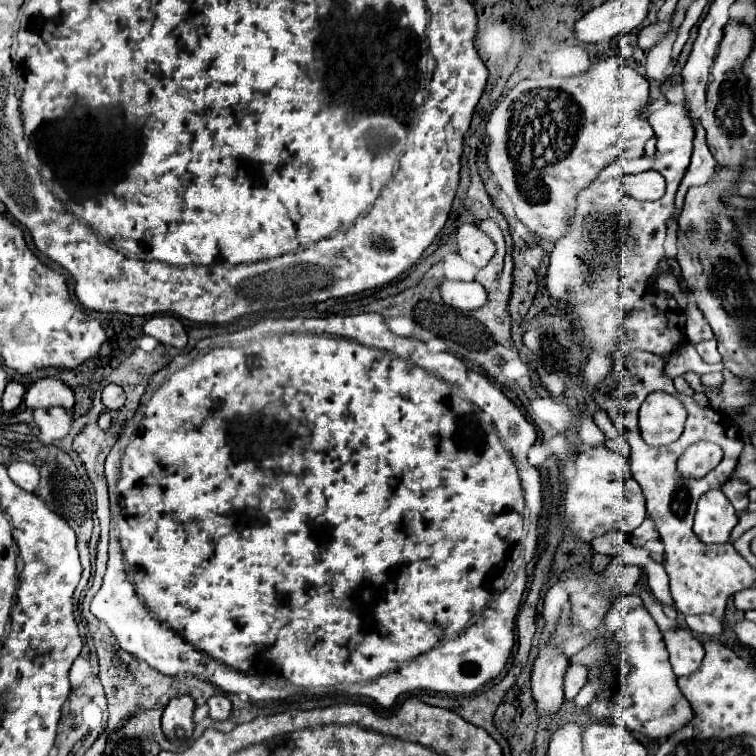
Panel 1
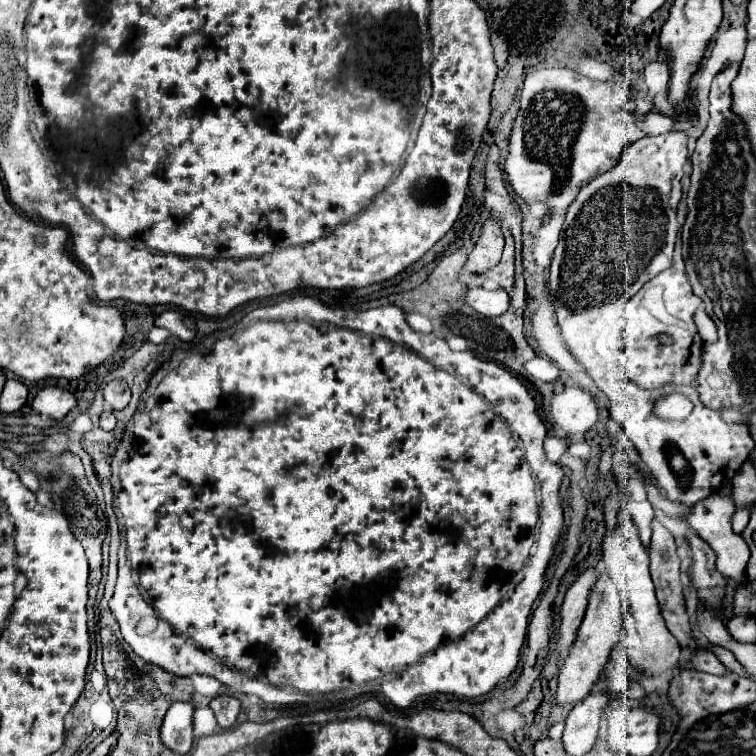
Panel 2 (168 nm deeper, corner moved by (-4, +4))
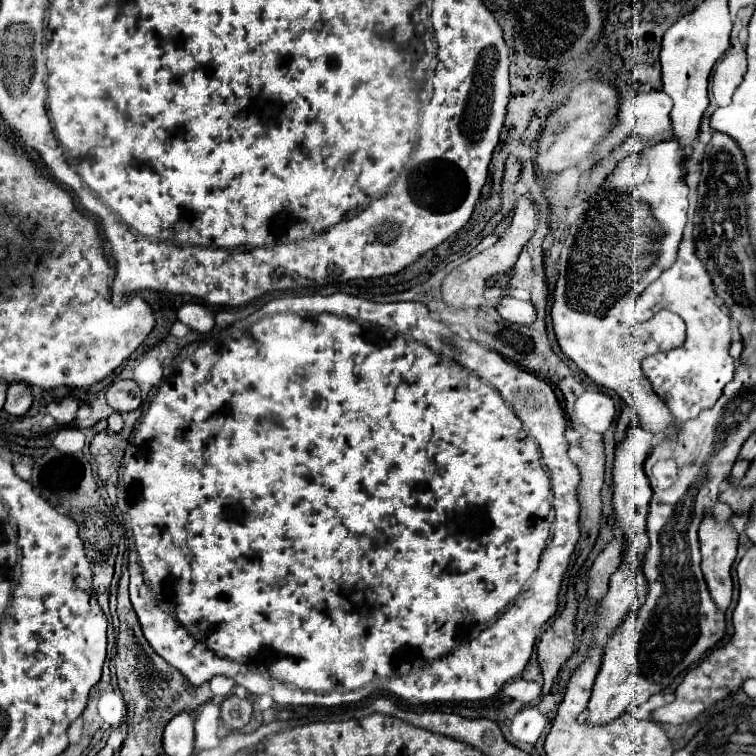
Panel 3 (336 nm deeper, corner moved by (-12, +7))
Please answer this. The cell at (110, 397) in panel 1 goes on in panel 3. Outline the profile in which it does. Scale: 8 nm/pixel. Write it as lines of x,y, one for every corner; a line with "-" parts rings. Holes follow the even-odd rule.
114,381
106,393
108,405
118,413
128,413
140,407
140,387
136,381

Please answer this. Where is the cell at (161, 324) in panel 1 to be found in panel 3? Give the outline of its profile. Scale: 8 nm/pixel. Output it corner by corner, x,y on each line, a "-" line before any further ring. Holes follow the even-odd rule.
186,303
178,311
178,321
198,333
210,333
214,327
214,311
202,303

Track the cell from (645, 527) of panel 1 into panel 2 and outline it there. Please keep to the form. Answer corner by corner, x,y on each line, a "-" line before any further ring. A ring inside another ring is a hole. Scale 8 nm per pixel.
726,486
718,492
714,492
712,496
700,500
698,504
692,506
692,510
684,518
684,522
688,526
692,526
696,530
696,534
700,534
702,540
706,540
710,544
710,548
716,552
718,556
718,572
730,580
734,580
736,584
742,584
744,582
744,570
746,570
746,564
748,564
748,558
750,558
750,550
746,546
746,542
742,540
740,534
736,534
732,530
732,516
736,512
736,504
734,504
734,498
732,498
732,486

